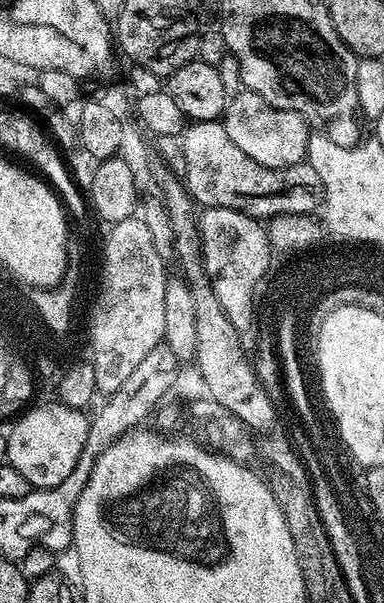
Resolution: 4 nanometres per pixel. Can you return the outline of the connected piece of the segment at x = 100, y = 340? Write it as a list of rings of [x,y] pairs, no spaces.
[[[133,215],[128,218],[125,218],[124,221],[113,224],[109,228],[109,235],[106,239],[106,245],[104,247],[104,262],[102,262],[100,269],[106,272],[106,287],[104,287],[104,295],[100,299],[100,305],[96,309],[96,319],[90,324],[90,334],[88,336],[89,342],[92,341],[92,362],[94,365],[94,372],[96,373],[96,383],[98,391],[101,394],[109,395],[112,392],[115,392],[117,389],[120,389],[120,386],[124,385],[124,382],[128,381],[129,375],[136,369],[138,365],[143,361],[142,355],[145,355],[144,351],[149,349],[150,352],[155,347],[159,346],[164,341],[164,312],[165,312],[165,298],[166,293],[166,281],[168,278],[168,267],[156,250],[156,245],[154,245],[154,237],[146,225],[145,221],[141,216]]]

